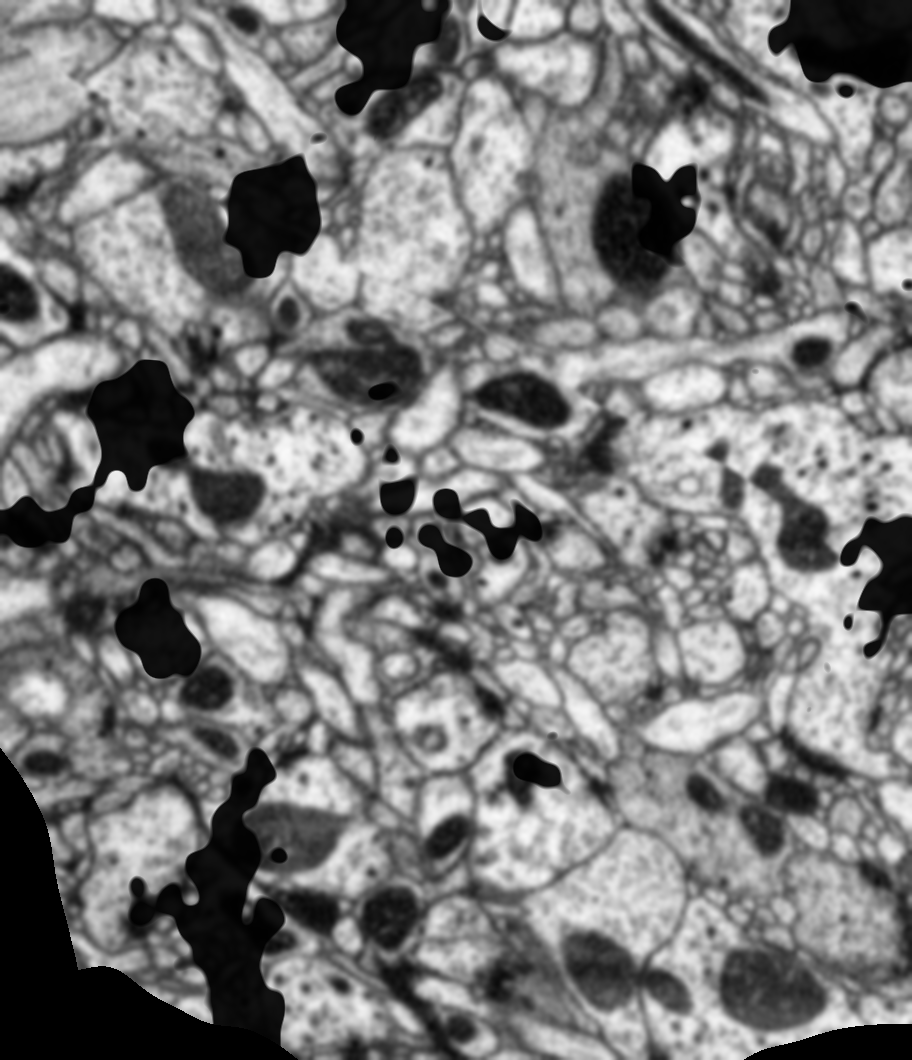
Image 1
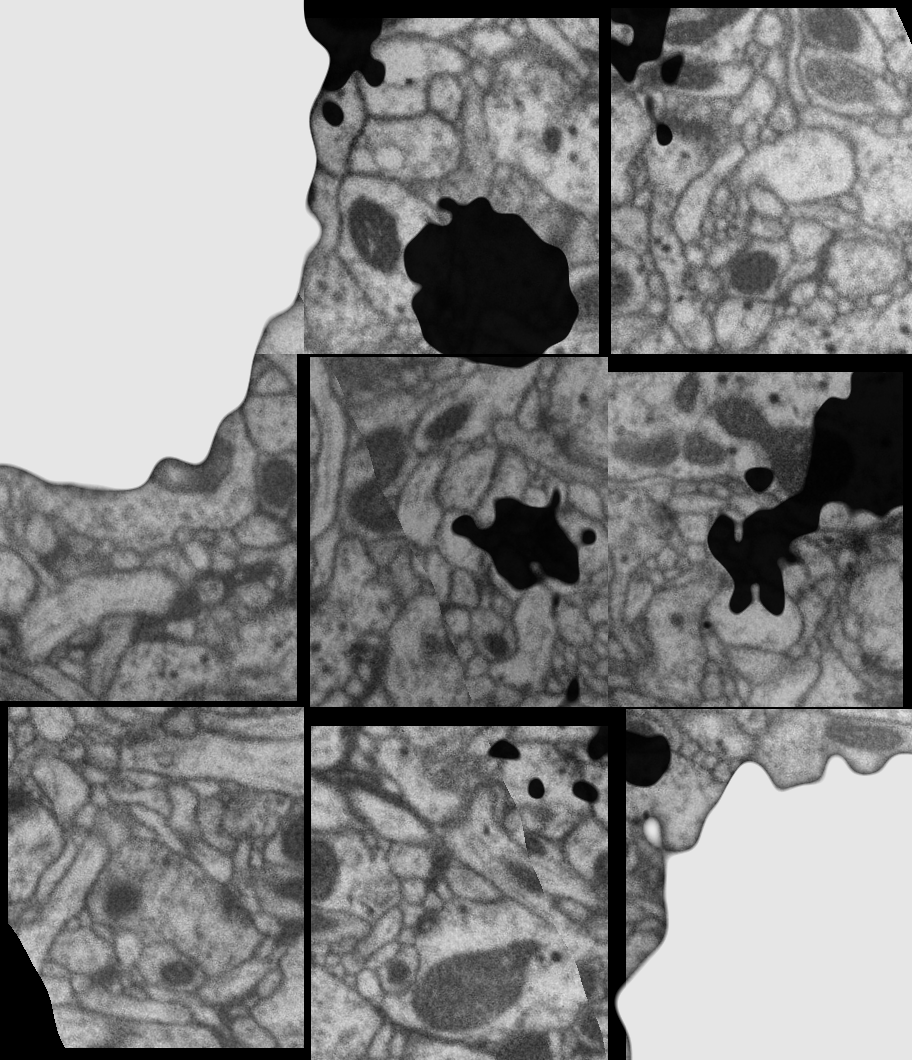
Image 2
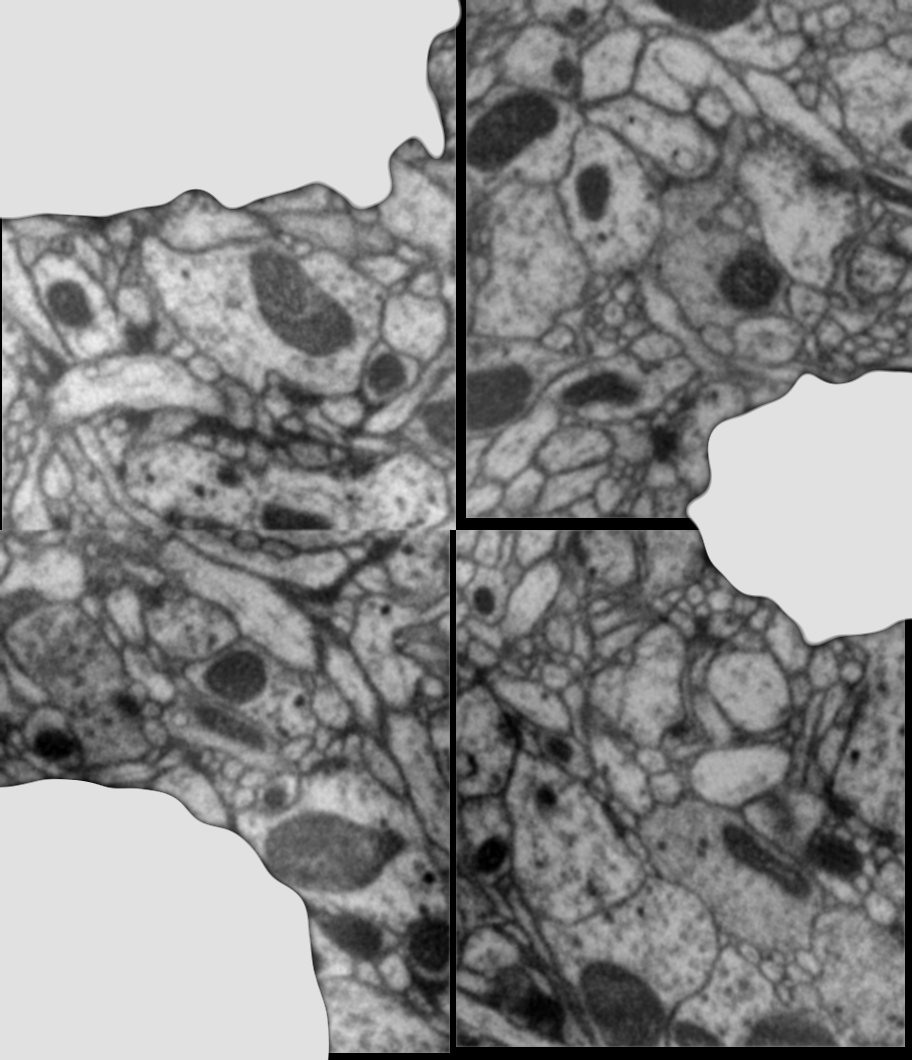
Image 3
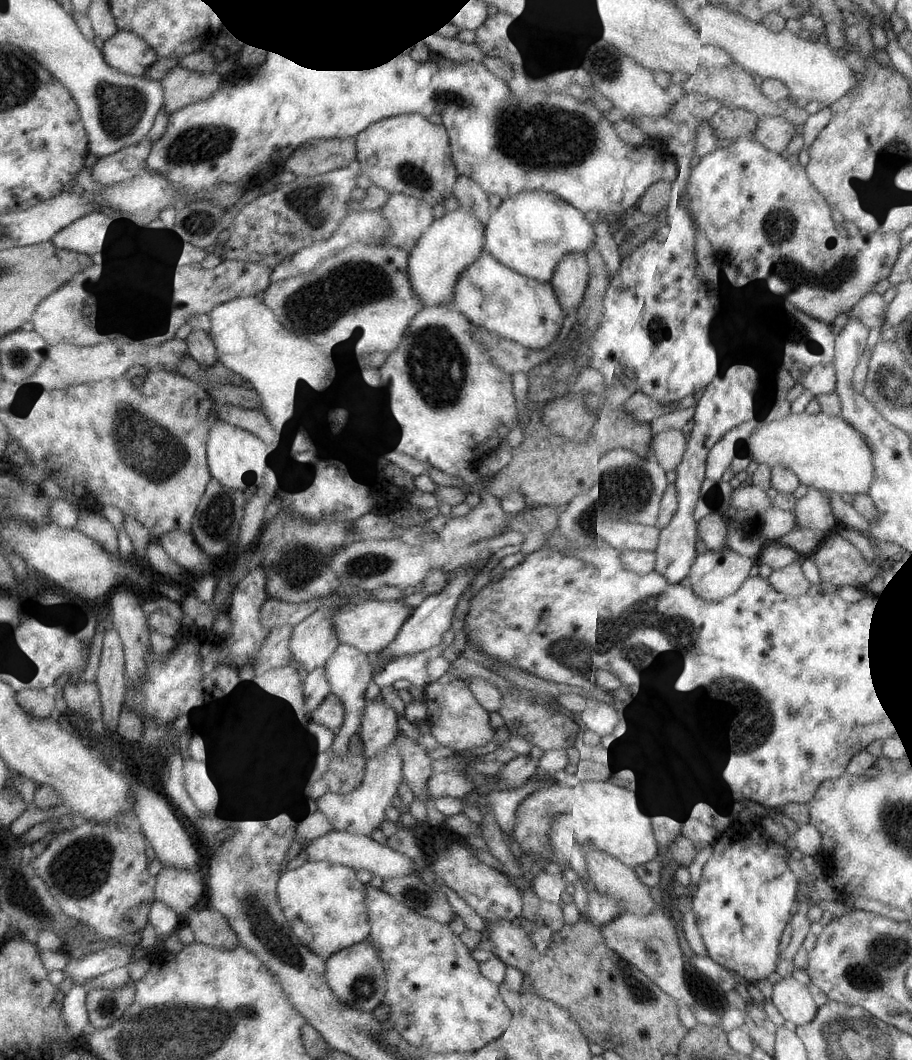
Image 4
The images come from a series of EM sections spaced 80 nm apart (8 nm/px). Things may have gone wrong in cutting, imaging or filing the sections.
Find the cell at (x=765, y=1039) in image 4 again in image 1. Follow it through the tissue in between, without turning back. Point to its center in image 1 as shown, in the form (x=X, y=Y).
(x=847, y=813)

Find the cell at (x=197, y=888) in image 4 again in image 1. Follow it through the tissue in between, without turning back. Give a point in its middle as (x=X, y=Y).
(x=295, y=704)

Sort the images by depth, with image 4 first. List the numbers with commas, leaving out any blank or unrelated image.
4, 2, 3, 1

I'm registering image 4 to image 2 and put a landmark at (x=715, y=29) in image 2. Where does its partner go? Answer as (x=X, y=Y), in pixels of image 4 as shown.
(x=819, y=286)

